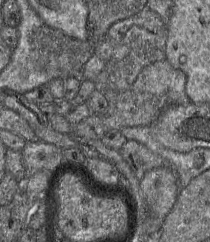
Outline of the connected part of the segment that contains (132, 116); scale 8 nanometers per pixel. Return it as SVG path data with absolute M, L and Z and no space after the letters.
M166 59L149 64L142 69L129 89L118 94L116 103L108 103L107 110L98 116L106 131L120 131L124 127L152 126L169 106L190 102L185 91L186 79L185 73L172 67Z

